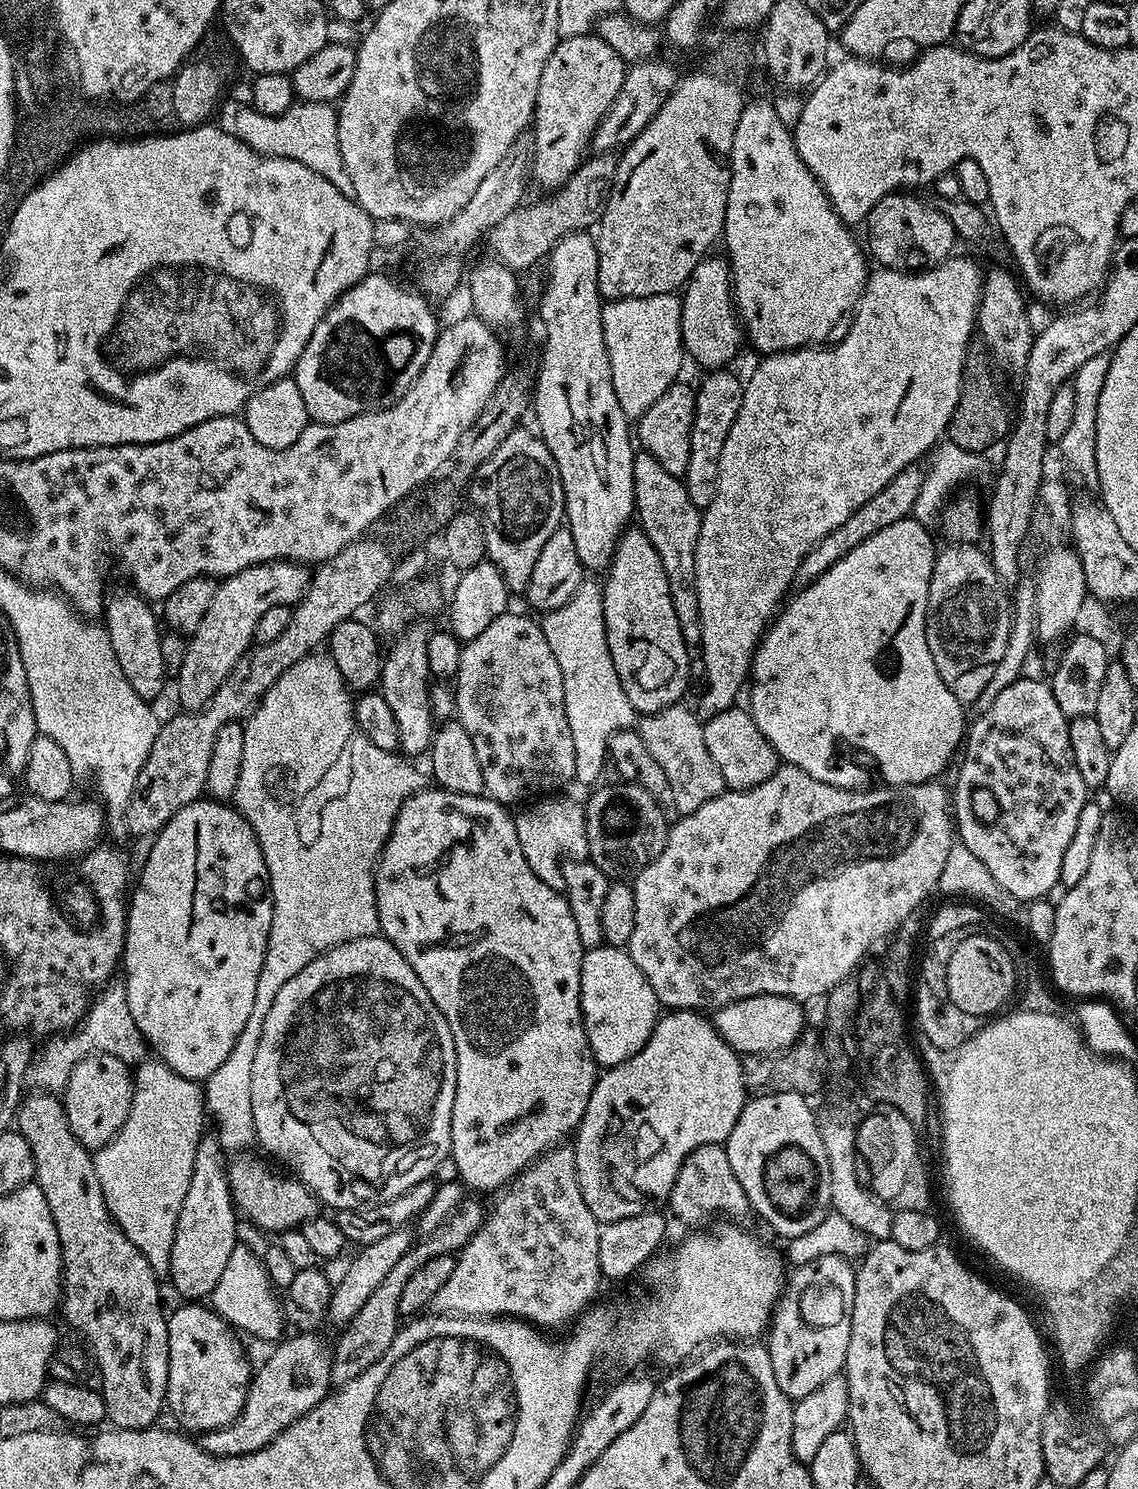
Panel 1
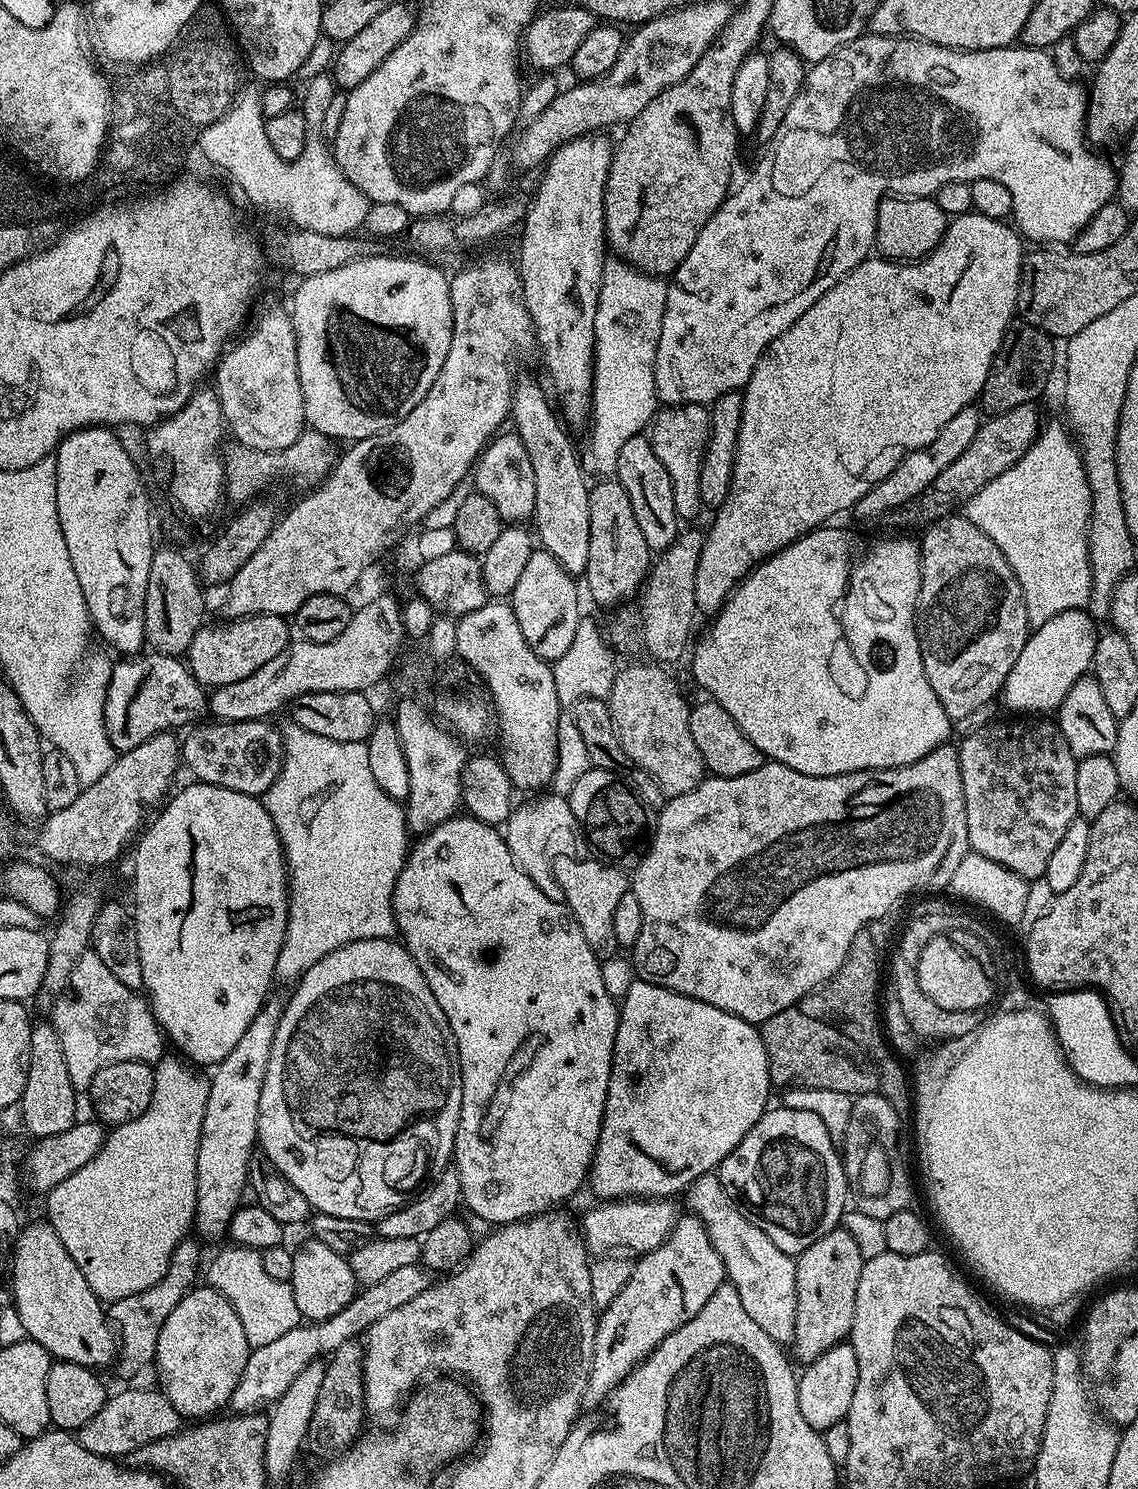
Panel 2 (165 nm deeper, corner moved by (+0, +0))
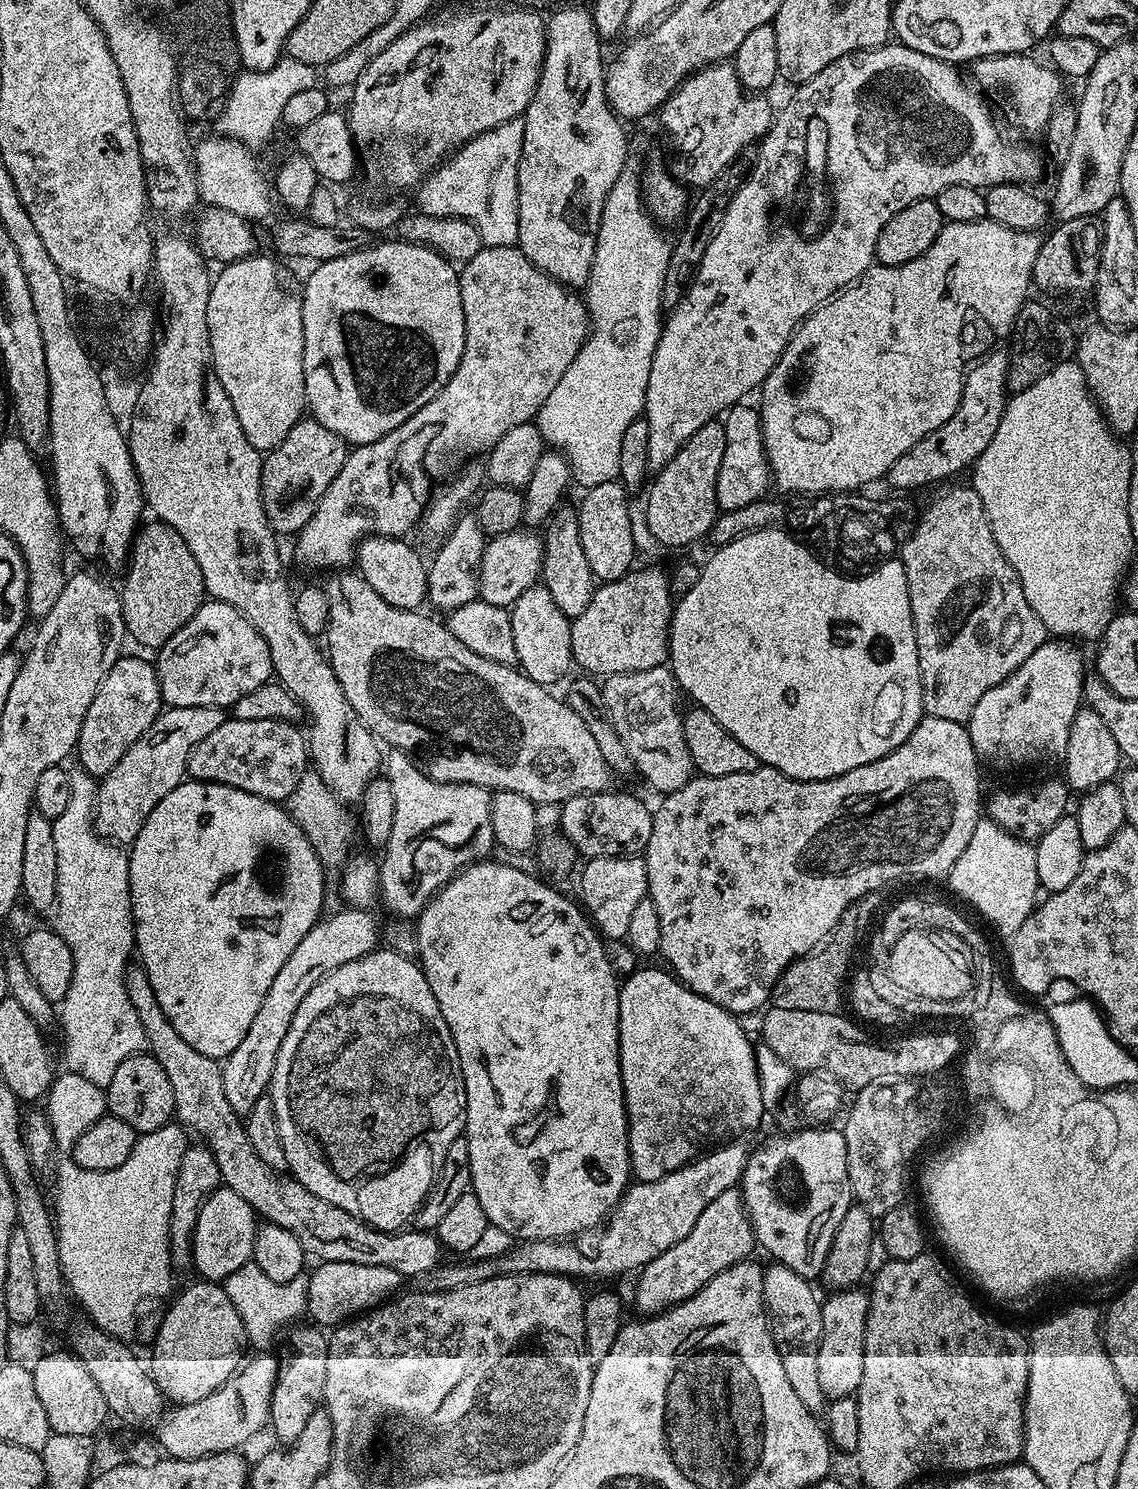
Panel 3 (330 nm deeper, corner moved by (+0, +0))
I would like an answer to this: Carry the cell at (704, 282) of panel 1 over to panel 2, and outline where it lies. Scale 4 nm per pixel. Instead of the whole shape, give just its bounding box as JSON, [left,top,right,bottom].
[656,34,1117,406]

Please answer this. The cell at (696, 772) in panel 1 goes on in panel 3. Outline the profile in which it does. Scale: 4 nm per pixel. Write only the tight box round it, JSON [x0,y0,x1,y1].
[602,667,694,794]

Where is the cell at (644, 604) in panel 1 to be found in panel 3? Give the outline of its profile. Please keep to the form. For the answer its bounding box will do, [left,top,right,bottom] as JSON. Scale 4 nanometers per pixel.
[576,479,636,581]

